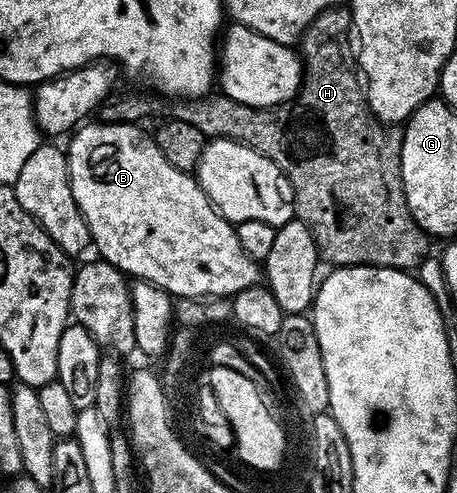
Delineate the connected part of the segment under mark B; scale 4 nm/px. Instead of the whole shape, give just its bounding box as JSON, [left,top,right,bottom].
[66,122,260,298]

